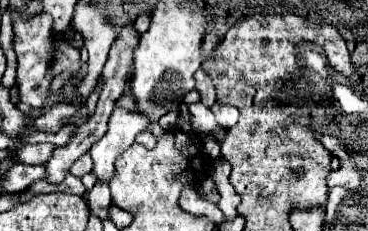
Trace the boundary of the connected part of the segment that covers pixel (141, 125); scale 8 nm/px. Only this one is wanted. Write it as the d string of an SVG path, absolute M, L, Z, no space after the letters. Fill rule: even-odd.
M115 109L109 117L109 129L107 133L91 147L93 157L93 175L97 181L109 183L115 175L115 159L133 145L135 135L143 129L147 129L149 121L141 115L135 115L133 111Z

